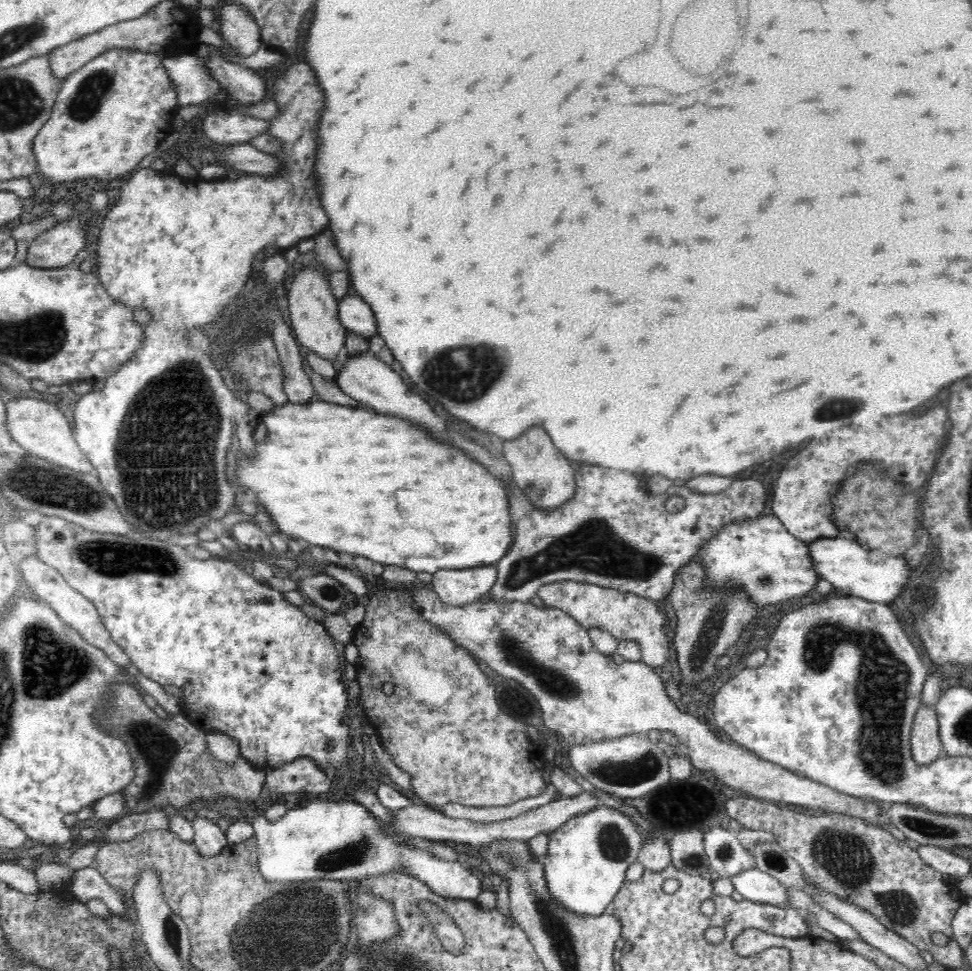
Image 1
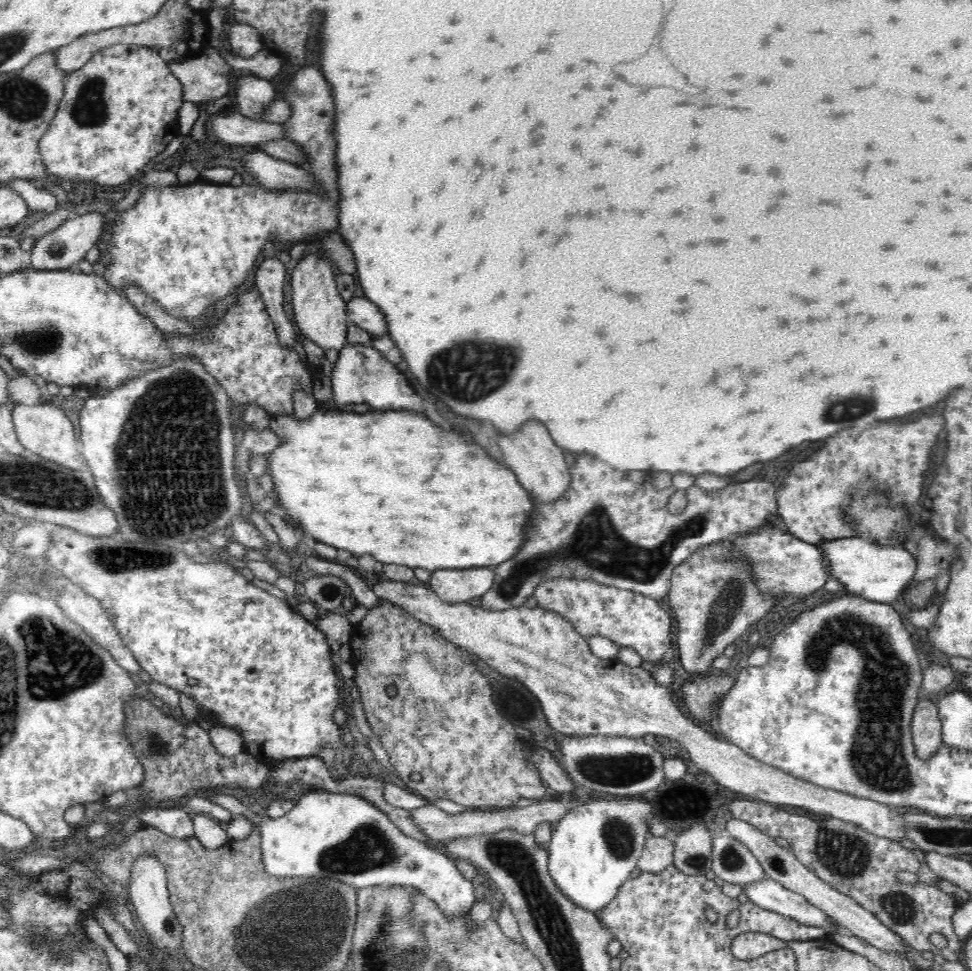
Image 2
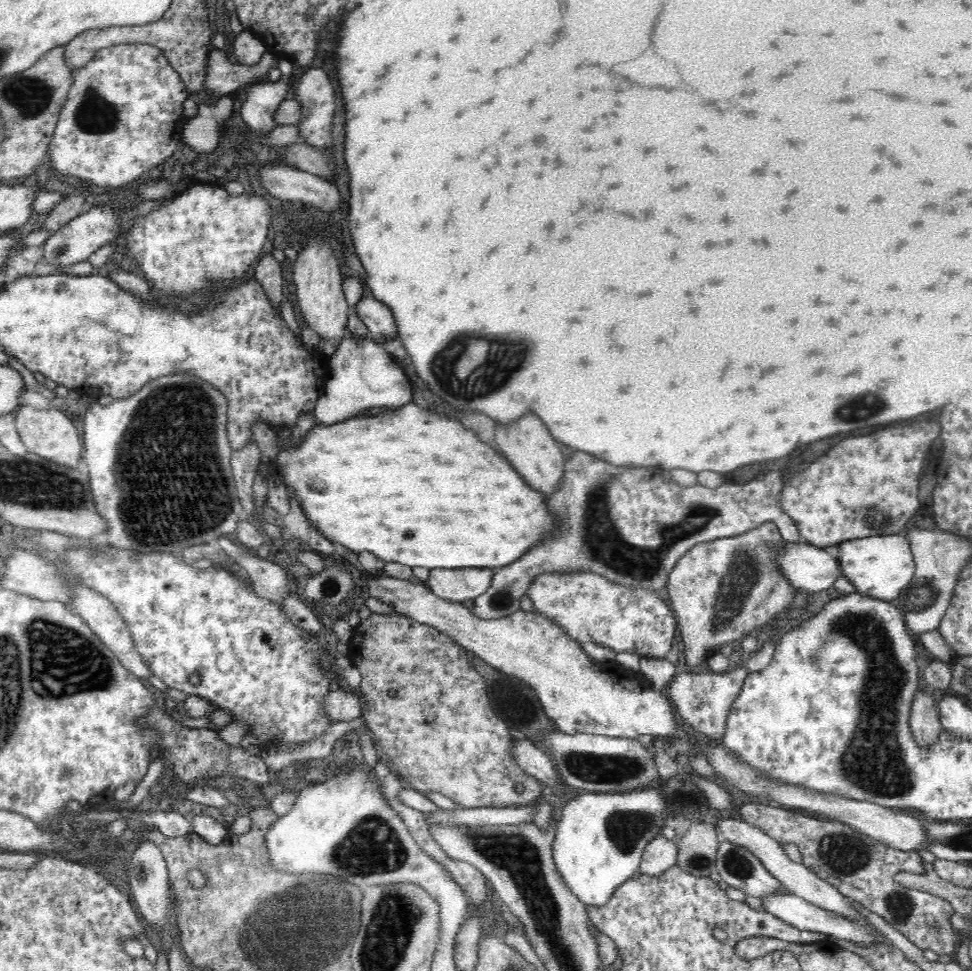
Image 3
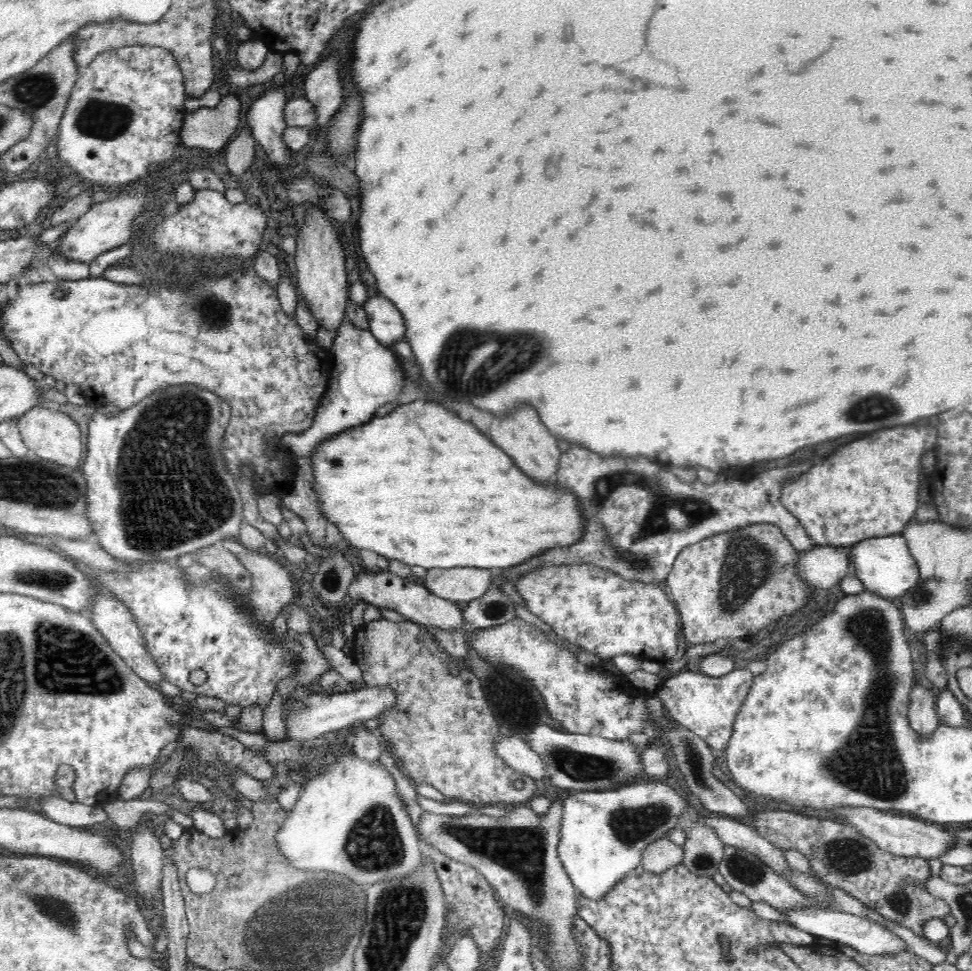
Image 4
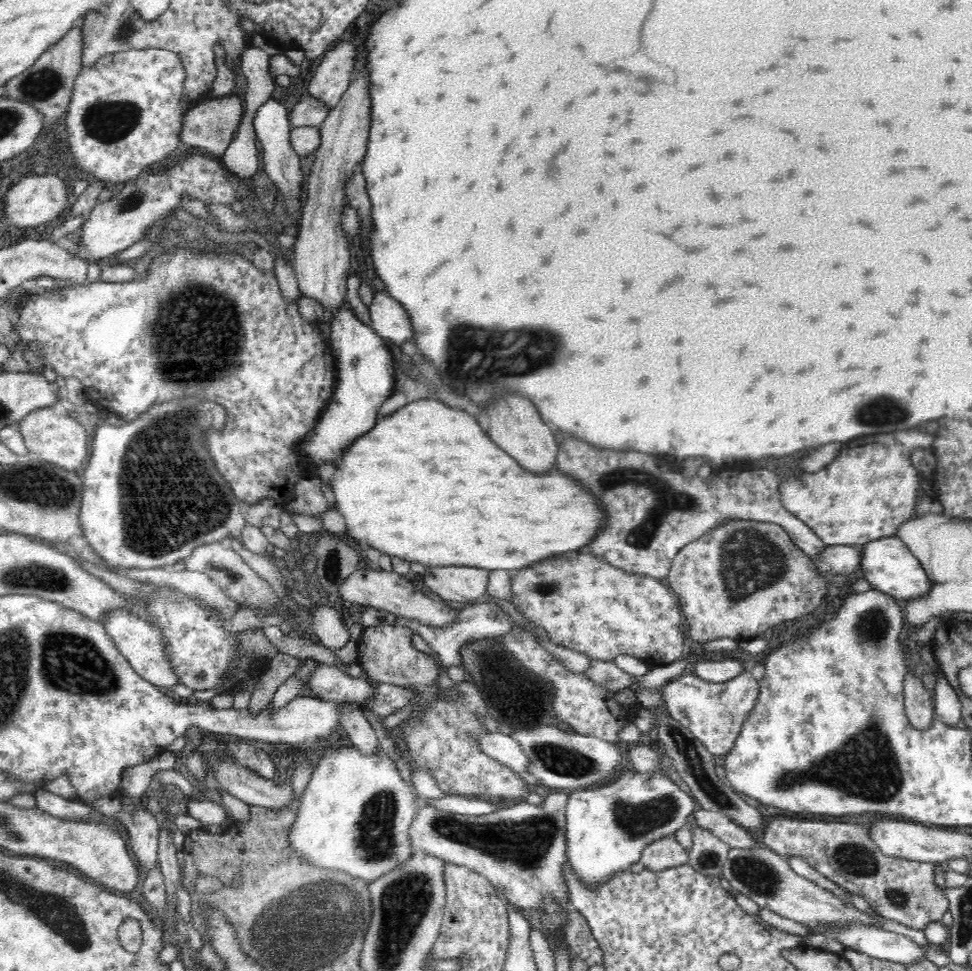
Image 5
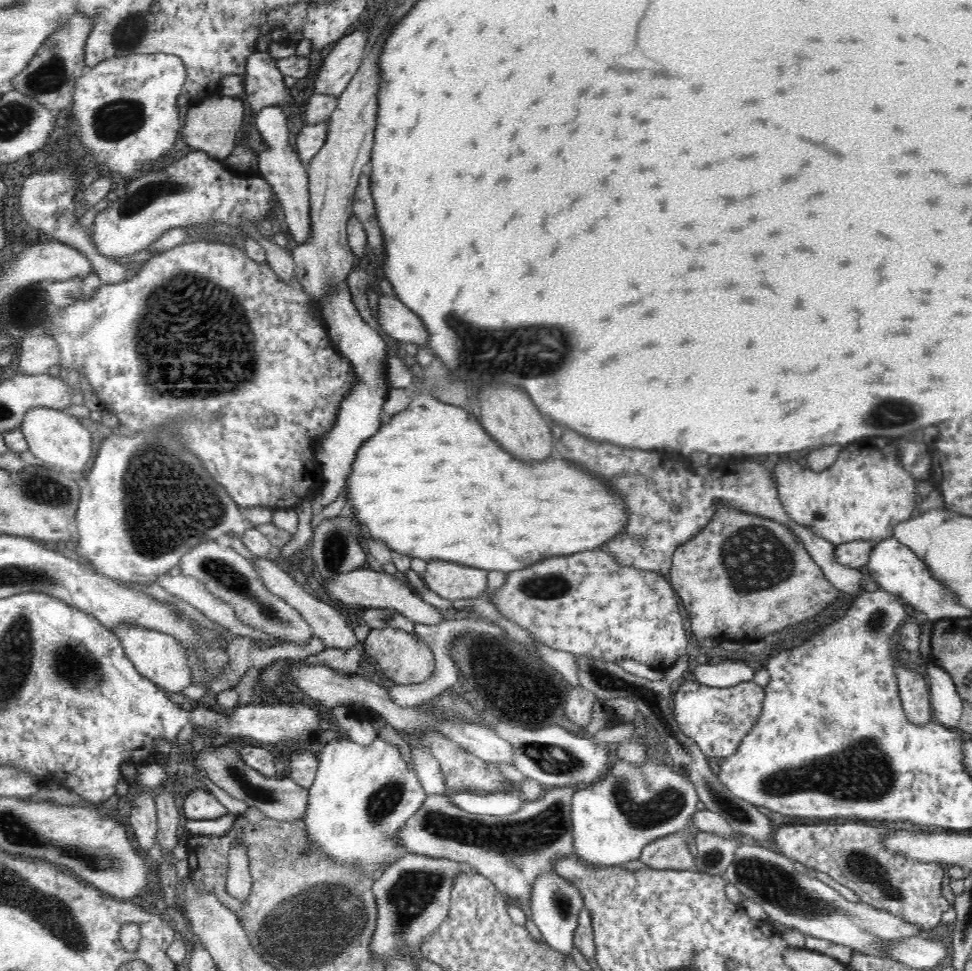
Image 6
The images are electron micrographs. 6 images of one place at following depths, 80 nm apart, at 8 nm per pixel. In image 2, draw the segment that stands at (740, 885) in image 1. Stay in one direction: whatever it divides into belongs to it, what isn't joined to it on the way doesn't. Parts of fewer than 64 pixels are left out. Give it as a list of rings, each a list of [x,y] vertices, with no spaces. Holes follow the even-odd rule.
[[[764,878],[760,882],[752,882],[744,886],[742,893],[761,908],[778,912],[783,916],[794,918],[799,924],[816,927],[842,927],[834,923],[824,911],[813,906],[800,894],[788,891],[773,879]]]

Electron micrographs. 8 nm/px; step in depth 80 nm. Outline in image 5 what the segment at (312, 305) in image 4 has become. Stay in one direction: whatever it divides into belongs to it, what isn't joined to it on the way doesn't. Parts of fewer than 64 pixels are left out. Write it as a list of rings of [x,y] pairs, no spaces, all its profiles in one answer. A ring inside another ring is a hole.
[[[363,67],[341,96],[340,102],[332,108],[322,124],[319,124],[321,143],[312,152],[313,160],[307,179],[307,203],[301,210],[299,231],[293,245],[295,258],[292,260],[292,267],[301,294],[318,300],[326,315],[338,312],[347,293],[350,250],[340,219],[343,208],[348,205],[345,184],[349,176],[358,170],[366,154],[370,113],[369,76]]]

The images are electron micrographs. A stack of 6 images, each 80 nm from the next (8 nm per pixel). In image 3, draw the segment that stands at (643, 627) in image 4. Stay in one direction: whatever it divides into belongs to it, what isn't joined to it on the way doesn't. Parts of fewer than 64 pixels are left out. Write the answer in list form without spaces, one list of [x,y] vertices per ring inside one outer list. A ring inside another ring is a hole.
[[[544,572],[532,580],[527,596],[538,613],[564,627],[572,639],[608,646],[614,652],[664,659],[672,650],[678,626],[675,613],[656,590],[630,588],[593,572]]]

